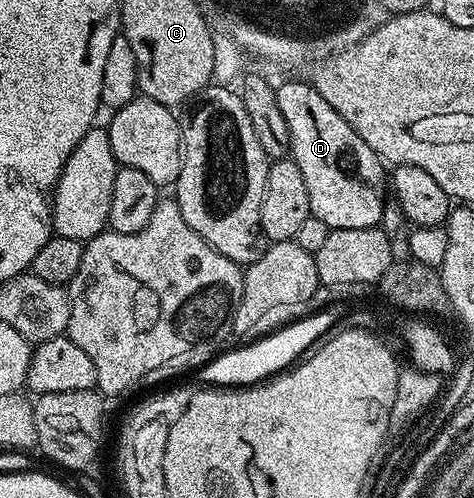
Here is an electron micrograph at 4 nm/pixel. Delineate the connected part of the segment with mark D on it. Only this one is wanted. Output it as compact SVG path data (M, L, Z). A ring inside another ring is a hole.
M289 80L286 84L276 85L279 98L279 110L283 110L283 118L287 118L289 131L289 147L291 159L299 166L303 174L303 182L307 182L307 198L309 211L319 222L327 222L332 230L335 228L376 228L382 223L381 215L387 197L387 168L381 157L347 126L344 118L314 90L312 83L300 84L297 80Z

